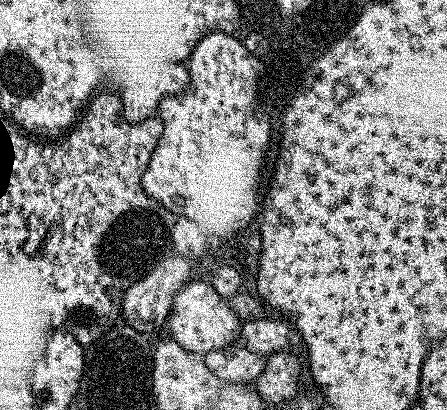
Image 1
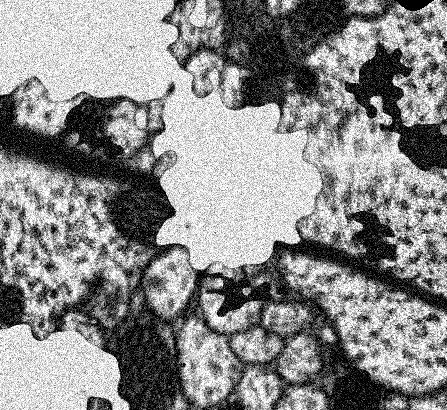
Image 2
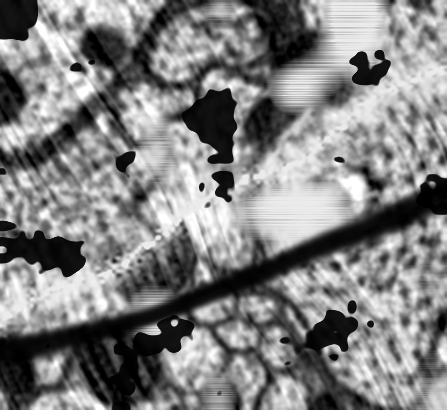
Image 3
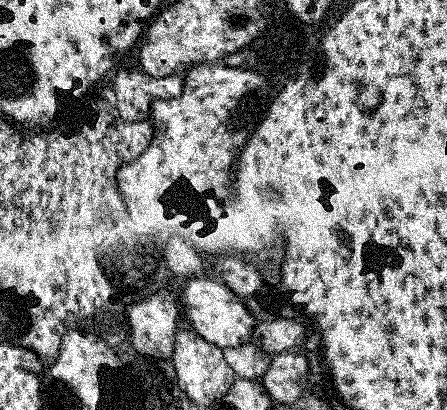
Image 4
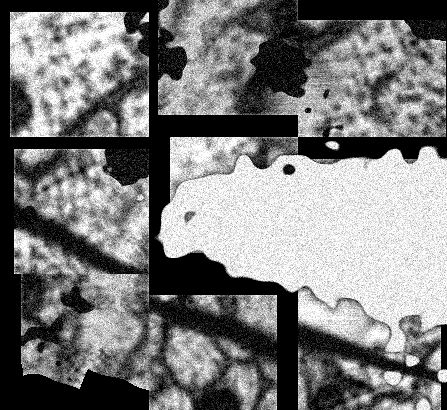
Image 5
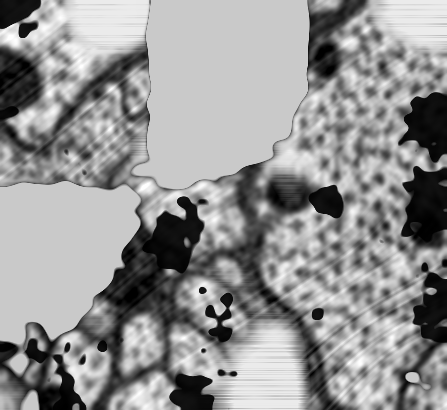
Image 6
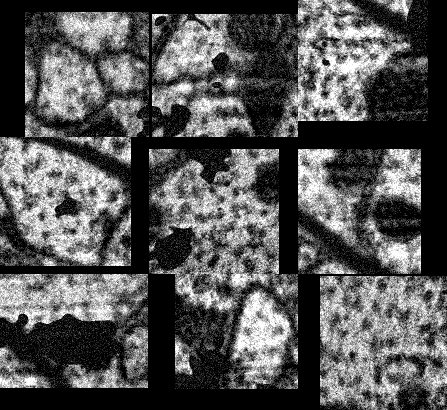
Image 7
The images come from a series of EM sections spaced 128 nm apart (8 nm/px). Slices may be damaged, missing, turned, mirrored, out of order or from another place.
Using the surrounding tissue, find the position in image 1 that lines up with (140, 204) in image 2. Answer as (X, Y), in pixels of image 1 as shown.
(122, 236)

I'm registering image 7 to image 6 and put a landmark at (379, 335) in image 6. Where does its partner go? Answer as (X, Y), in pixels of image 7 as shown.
(68, 179)

